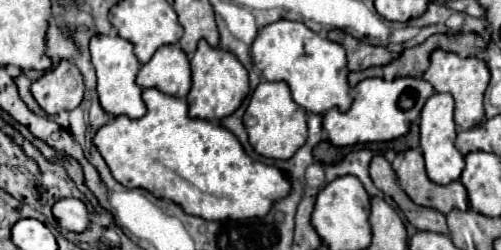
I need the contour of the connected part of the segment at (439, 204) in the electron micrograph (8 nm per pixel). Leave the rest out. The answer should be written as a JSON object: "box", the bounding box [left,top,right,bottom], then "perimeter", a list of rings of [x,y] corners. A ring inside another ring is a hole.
{"box":[393,149,467,213],"perimeter":[[[407,149],[397,153],[393,161],[393,171],[399,187],[423,207],[433,207],[441,213],[449,213],[451,209],[467,211],[467,191],[461,181],[453,181],[447,185],[433,183],[425,173],[423,155],[419,149]]]}

